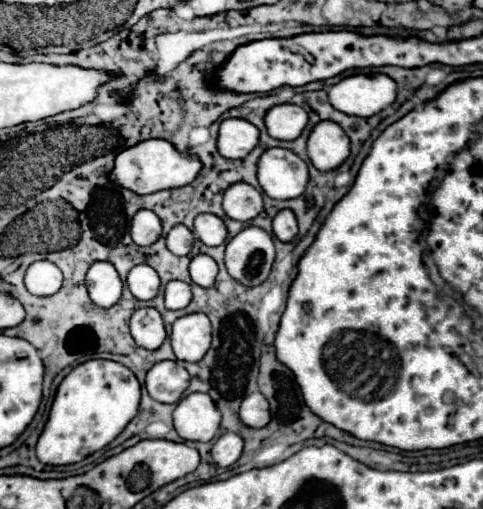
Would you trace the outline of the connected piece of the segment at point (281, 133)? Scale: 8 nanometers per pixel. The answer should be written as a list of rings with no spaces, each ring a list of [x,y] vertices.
[[[280,104],[270,108],[264,118],[268,134],[278,140],[296,140],[308,124],[308,116],[304,108],[296,104]]]

